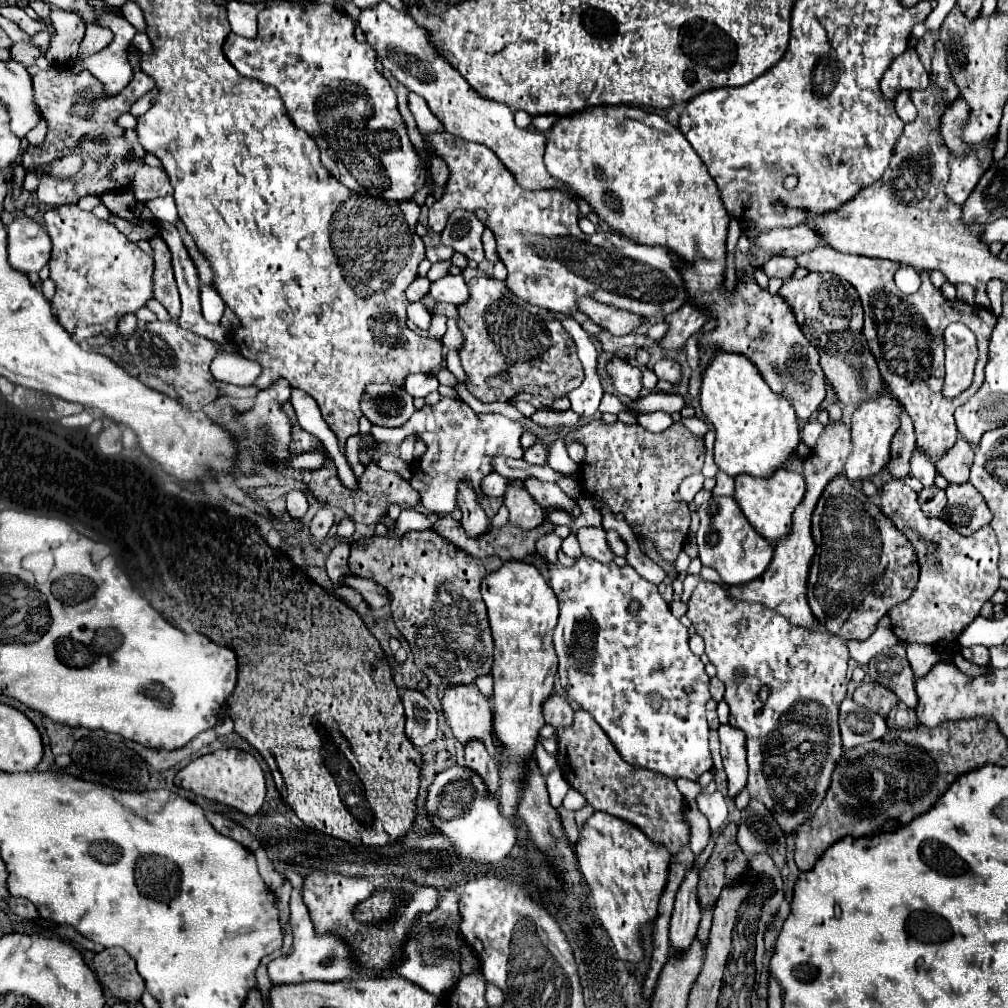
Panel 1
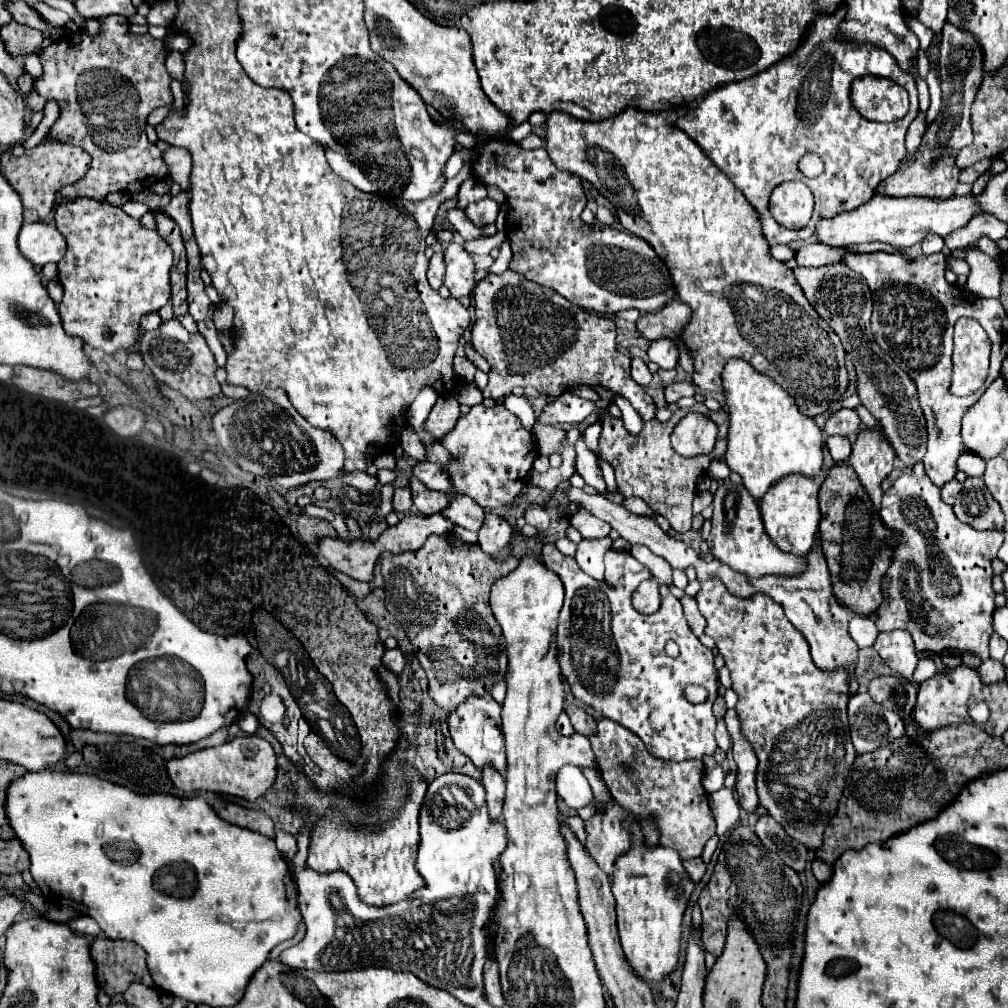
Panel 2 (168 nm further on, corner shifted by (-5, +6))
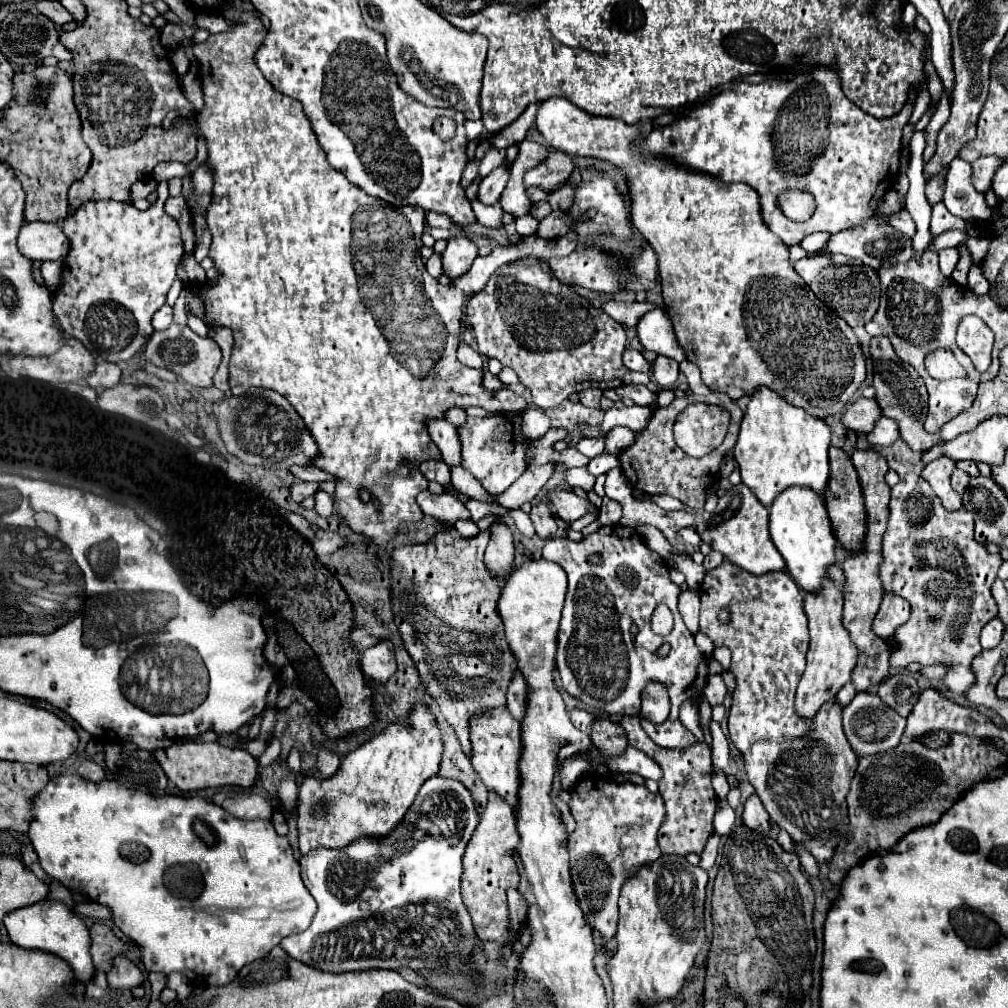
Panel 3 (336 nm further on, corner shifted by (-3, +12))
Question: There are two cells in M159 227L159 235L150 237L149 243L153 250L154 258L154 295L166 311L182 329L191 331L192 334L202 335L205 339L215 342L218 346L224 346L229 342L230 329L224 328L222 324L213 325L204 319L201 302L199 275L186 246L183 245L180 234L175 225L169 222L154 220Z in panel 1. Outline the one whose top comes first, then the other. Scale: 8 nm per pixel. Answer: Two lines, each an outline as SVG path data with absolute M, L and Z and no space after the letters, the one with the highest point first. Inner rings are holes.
M160 220L154 221L159 227L159 236L164 239L171 252L171 260L175 281L177 281L177 289L179 291L181 306L181 315L178 317L178 320L176 320L177 324L179 324L182 329L191 331L192 334L202 335L205 339L210 339L210 341L215 342L218 346L224 346L225 343L229 342L228 337L230 329L224 328L222 324L213 325L204 319L200 302L198 271L196 269L196 265L194 265L194 261L192 261L191 257L189 257L186 246L182 243L180 234L178 234L179 231L172 223L161 222Z
M159 235L150 237L149 243L153 250L155 266L153 273L155 299L164 305L172 321L176 321L181 315L181 306L170 248Z

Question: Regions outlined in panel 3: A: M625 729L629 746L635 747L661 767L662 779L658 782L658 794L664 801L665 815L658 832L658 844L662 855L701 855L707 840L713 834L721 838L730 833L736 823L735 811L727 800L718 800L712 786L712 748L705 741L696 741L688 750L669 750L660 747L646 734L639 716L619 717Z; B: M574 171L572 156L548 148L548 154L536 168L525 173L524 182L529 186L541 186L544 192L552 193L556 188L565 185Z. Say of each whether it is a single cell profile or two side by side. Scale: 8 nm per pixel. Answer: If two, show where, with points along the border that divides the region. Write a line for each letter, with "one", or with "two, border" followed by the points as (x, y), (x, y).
A: two, border (718, 800), (713, 813), (714, 833)
B: one

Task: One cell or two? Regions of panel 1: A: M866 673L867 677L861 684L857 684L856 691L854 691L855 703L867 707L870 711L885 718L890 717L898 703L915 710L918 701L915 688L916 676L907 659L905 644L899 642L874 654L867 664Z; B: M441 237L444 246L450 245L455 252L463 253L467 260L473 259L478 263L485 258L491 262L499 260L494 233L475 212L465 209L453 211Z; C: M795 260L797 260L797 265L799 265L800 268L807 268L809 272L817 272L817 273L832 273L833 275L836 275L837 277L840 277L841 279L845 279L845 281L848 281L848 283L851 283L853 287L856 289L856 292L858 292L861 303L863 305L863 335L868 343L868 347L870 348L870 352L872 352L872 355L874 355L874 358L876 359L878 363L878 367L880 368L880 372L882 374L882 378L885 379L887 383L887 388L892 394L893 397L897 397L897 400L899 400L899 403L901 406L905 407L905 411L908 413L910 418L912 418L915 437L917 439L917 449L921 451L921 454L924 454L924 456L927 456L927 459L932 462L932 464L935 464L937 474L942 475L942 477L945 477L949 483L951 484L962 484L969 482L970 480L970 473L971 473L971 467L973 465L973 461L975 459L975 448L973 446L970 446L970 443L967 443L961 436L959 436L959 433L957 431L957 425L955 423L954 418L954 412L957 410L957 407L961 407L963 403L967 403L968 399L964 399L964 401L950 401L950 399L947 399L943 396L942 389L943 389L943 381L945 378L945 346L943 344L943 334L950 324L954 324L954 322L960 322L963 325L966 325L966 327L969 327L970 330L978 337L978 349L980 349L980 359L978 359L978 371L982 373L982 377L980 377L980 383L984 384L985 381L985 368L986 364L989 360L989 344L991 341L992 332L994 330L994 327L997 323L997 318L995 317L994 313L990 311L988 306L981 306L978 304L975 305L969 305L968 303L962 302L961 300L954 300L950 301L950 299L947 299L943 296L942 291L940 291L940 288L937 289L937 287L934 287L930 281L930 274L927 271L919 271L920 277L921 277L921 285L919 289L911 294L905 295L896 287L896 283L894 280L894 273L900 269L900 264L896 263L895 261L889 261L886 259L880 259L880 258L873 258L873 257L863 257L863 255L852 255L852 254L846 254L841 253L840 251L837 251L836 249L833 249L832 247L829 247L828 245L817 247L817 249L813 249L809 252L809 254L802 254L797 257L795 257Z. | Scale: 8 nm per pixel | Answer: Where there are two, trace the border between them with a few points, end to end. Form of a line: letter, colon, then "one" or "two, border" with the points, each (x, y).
A: two, border (867, 677), (888, 687), (900, 702)
B: two, border (486, 227), (482, 231), (482, 248), (485, 257)
C: two, border (959, 436), (955, 443), (935, 464)

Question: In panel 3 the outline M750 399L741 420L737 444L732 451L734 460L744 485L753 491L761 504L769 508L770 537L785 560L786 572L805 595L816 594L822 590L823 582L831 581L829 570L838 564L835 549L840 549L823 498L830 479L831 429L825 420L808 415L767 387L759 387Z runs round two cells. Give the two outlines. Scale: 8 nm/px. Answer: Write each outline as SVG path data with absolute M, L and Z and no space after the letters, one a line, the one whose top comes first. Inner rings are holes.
M759 387L750 399L732 451L744 485L766 506L794 486L809 487L823 497L830 479L832 437L826 421L808 415L767 387Z
M794 486L781 492L768 508L770 537L777 547L777 551L783 556L782 559L785 560L786 572L789 572L790 577L805 595L816 594L817 591L822 590L823 582L831 581L829 570L838 564L838 552L835 553L835 549L840 549L840 543L835 536L824 498L810 490L809 487Z

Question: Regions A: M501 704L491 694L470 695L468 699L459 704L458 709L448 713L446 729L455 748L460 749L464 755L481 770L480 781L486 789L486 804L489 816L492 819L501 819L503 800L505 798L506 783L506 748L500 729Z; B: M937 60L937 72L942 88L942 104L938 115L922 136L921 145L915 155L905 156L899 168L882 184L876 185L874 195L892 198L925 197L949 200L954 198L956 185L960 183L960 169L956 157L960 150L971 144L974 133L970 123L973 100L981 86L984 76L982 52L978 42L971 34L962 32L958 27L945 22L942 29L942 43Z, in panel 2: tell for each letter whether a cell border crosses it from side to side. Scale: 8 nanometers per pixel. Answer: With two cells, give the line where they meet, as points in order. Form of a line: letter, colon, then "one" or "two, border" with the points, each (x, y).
A: two, border (481, 770), (487, 764), (490, 764), (503, 776)
B: one

